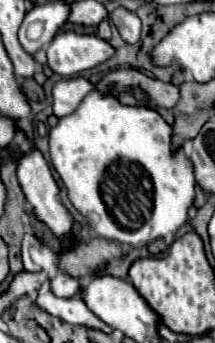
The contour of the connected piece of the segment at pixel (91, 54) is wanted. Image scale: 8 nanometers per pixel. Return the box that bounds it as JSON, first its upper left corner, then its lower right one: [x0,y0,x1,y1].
[48,32,114,76]

